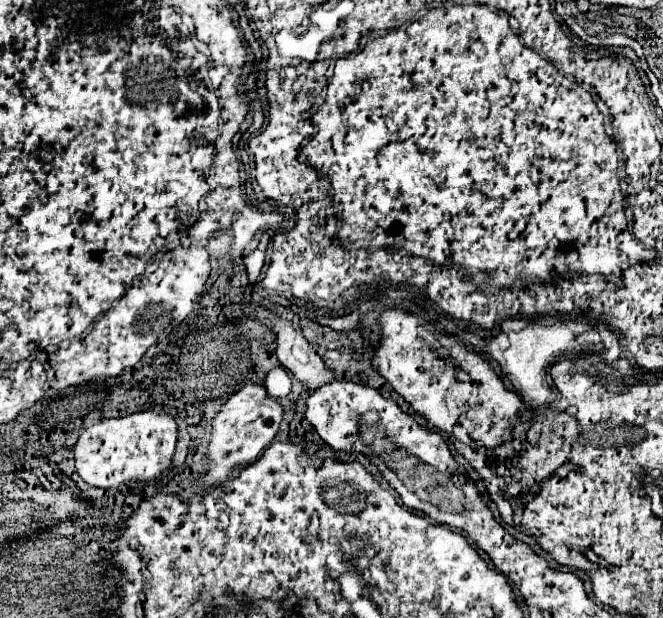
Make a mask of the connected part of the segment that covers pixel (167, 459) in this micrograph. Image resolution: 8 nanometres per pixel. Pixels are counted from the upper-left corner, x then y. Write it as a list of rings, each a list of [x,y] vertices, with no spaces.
[[[136,412],[124,418],[100,420],[84,430],[74,446],[76,470],[84,482],[96,488],[118,488],[124,482],[146,482],[168,470],[174,456],[178,428],[172,416]]]

